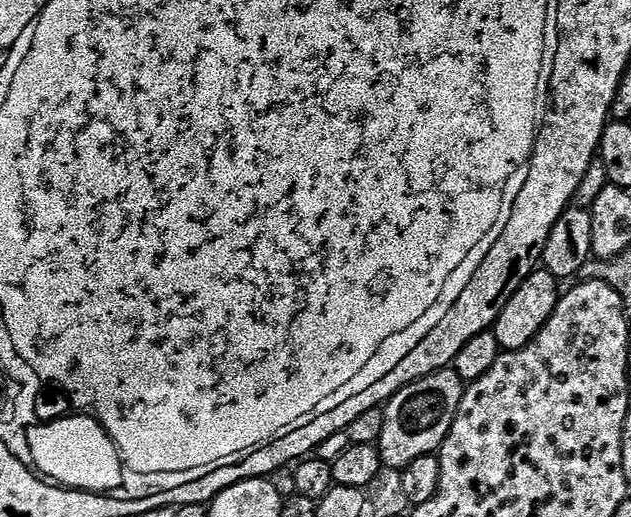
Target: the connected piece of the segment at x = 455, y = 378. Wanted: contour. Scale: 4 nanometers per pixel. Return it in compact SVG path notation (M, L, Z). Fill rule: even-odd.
M446 368L407 384L395 397L384 403L385 419L379 443L382 463L403 472L418 458L436 455L451 432L465 387L466 383L459 375L452 368Z

